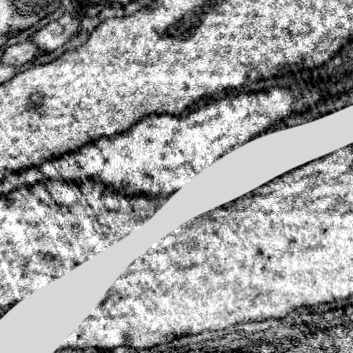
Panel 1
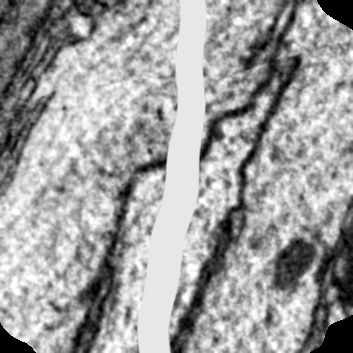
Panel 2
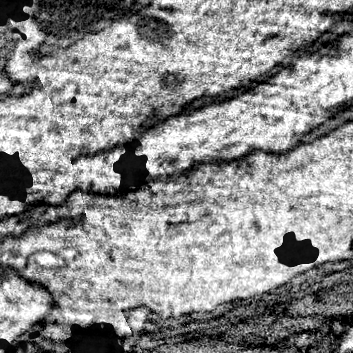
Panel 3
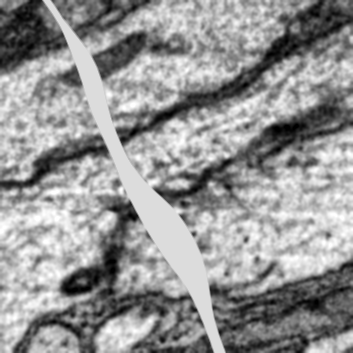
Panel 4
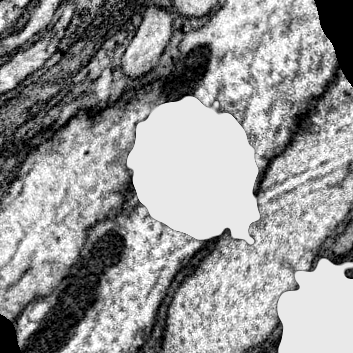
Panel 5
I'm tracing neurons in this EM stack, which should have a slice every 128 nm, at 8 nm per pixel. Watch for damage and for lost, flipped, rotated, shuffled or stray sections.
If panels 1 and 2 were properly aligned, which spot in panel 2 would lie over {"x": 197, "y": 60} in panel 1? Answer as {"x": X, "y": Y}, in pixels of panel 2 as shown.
{"x": 251, "y": 266}

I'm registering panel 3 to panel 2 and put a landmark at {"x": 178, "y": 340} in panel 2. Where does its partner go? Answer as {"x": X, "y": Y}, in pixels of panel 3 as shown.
{"x": 303, "y": 65}

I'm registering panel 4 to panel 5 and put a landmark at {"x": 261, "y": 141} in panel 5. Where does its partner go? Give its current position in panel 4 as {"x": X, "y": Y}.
{"x": 68, "y": 170}

